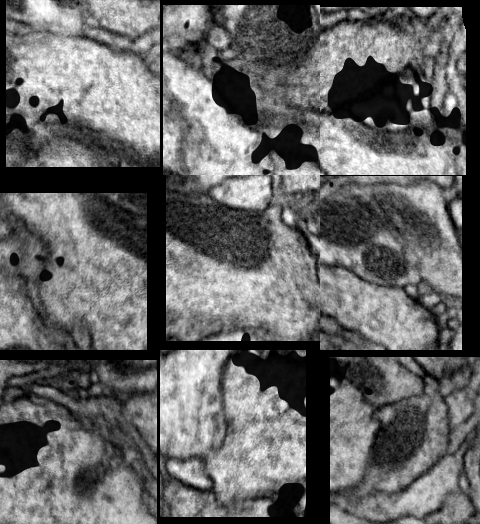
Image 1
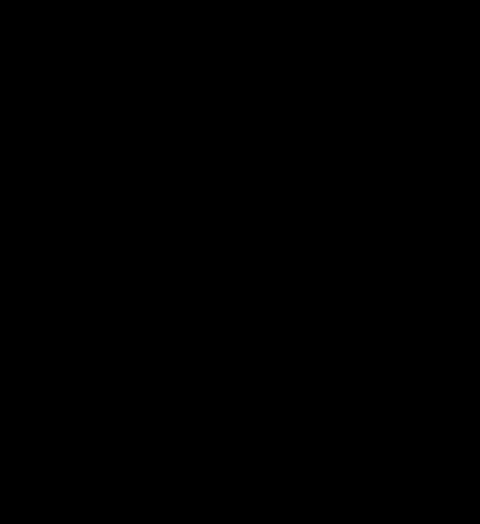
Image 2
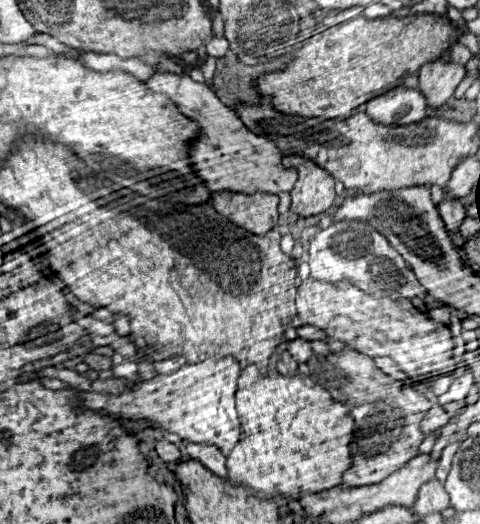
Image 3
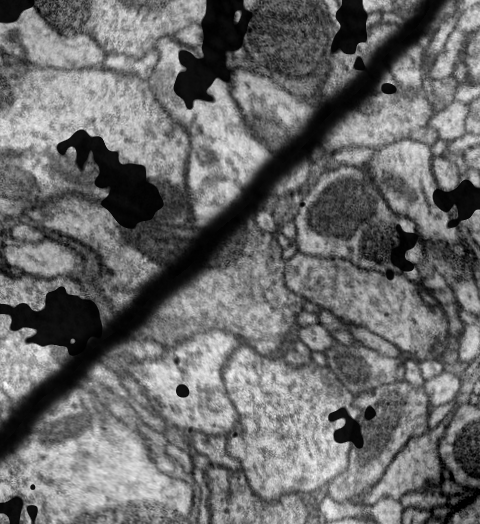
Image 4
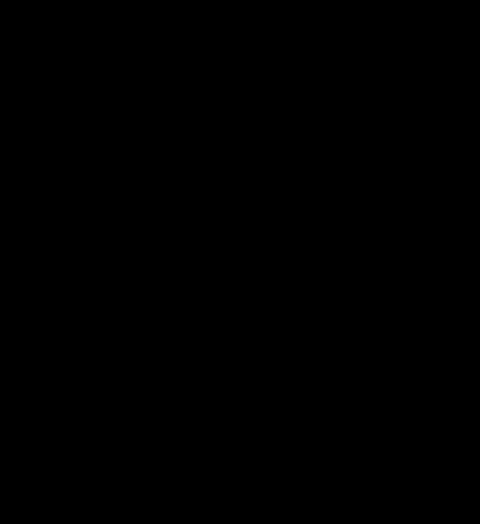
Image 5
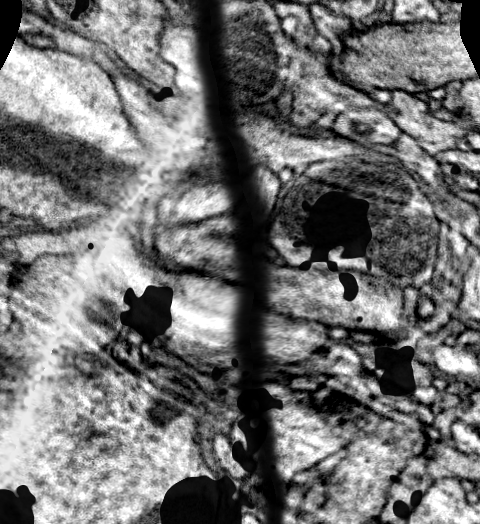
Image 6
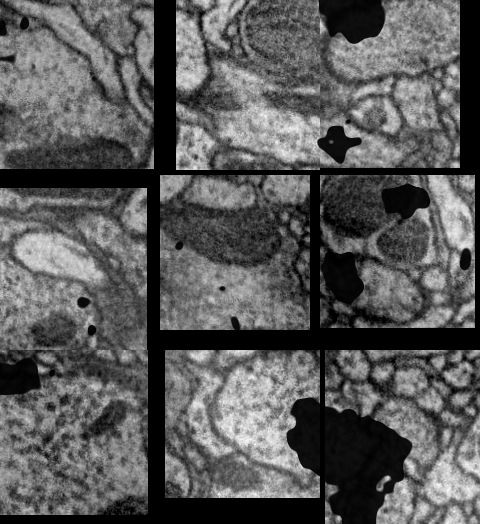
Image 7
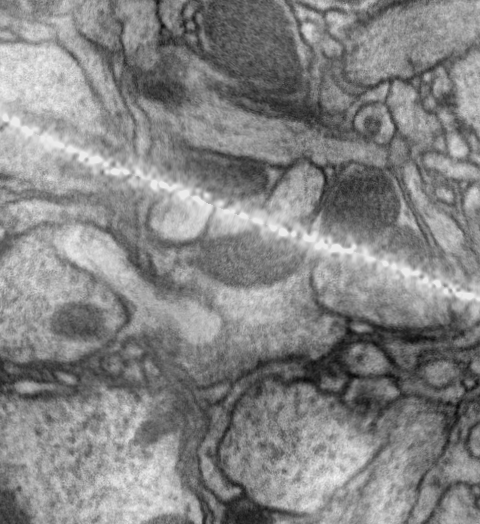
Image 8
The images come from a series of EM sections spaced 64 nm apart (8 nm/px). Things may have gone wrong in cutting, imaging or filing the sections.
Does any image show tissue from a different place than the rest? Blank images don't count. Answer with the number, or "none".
none

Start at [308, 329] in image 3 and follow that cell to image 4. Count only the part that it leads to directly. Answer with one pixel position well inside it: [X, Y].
[328, 320]

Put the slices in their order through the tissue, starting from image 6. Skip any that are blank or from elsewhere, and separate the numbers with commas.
6, 8, 7, 4, 1, 3

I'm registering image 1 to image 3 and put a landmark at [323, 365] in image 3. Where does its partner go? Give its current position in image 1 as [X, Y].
[359, 363]

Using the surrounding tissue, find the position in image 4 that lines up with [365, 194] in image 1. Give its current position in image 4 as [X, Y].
[359, 170]

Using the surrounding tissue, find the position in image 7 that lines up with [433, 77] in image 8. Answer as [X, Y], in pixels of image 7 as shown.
[447, 75]

